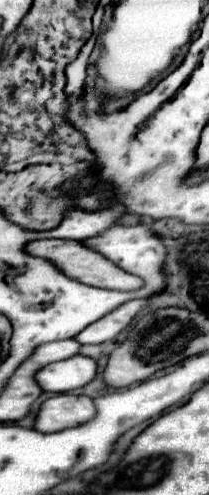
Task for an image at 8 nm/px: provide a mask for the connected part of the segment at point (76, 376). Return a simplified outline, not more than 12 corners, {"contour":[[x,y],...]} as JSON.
{"contour":[[85,355],[37,373],[45,391],[67,393],[91,383],[97,361]]}

